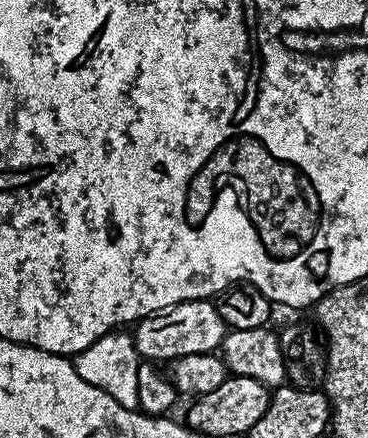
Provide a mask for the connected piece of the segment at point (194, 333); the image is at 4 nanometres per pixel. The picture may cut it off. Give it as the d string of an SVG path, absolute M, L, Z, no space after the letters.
M205 299L183 301L160 313L151 313L148 317L140 318L135 322L132 338L143 360L171 363L177 357L217 352L221 348L225 334L226 326L222 315L218 315L211 300Z

